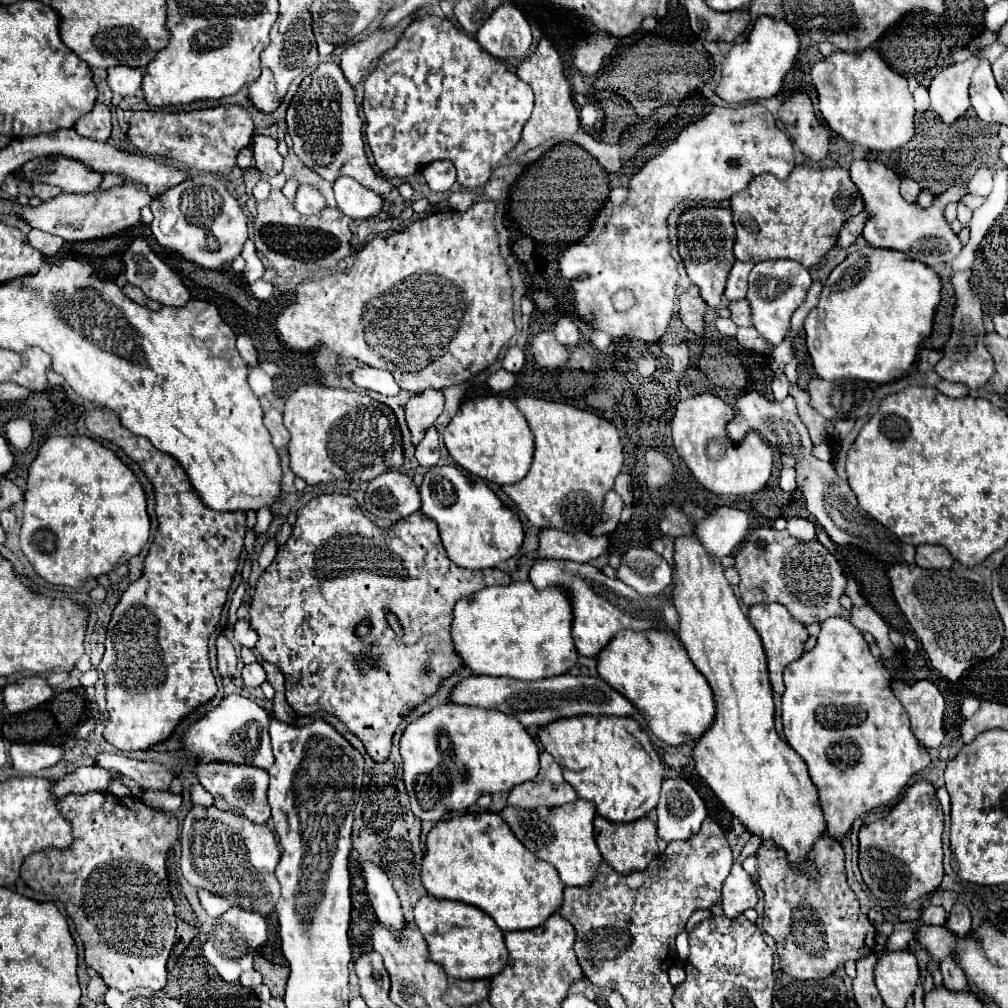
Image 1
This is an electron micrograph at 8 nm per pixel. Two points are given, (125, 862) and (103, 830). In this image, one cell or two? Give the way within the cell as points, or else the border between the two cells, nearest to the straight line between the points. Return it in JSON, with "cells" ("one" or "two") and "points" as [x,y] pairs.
{"cells":"one","points":[[120,854]]}

